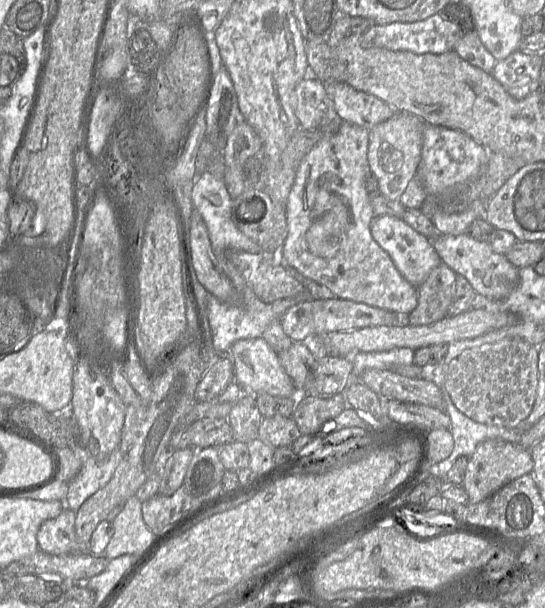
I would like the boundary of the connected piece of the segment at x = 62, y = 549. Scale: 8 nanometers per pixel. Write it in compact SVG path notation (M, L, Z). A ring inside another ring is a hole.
M69 509L57 517L42 523L37 533L39 550L50 555L87 554L88 547L82 547L75 532L75 512Z

